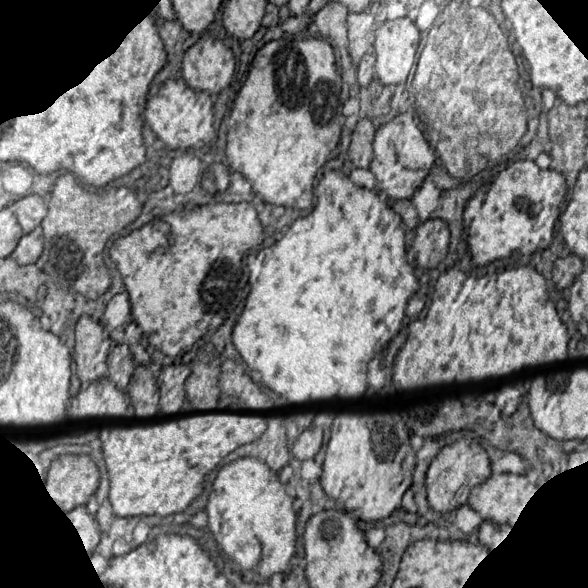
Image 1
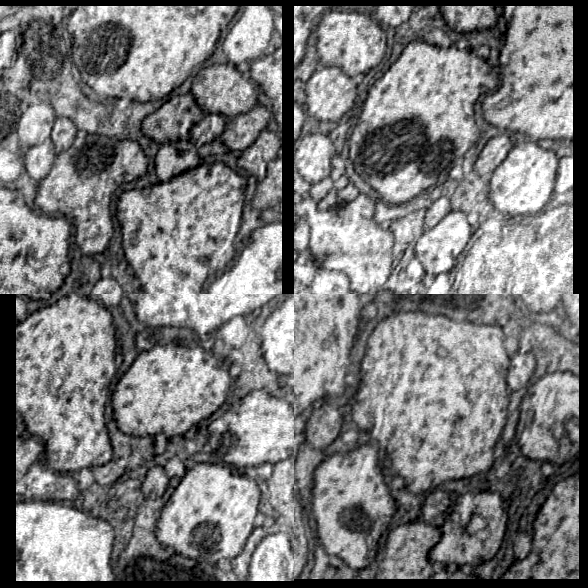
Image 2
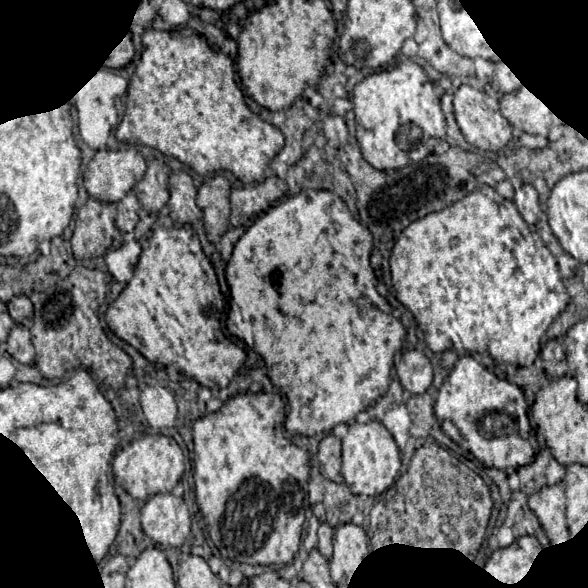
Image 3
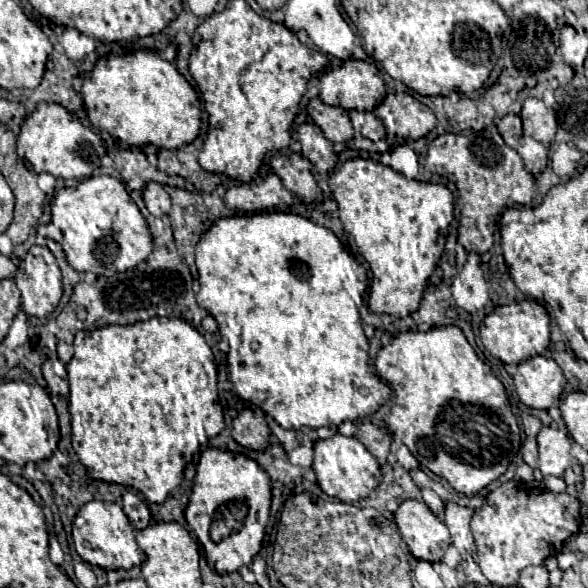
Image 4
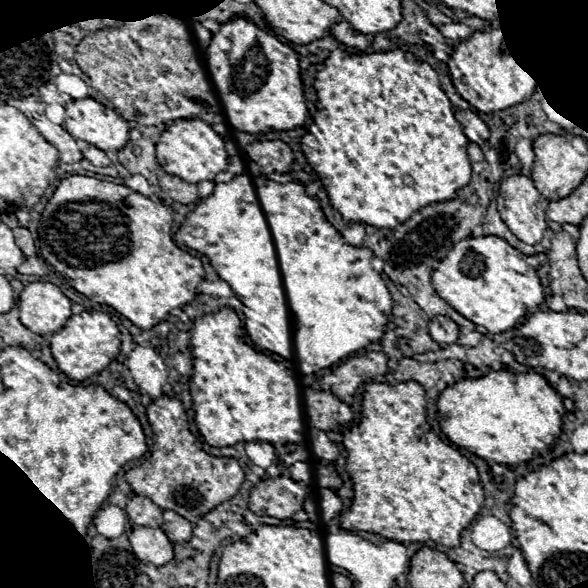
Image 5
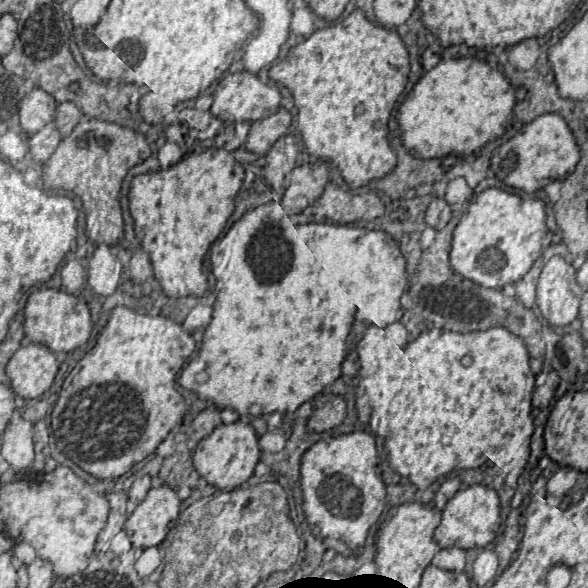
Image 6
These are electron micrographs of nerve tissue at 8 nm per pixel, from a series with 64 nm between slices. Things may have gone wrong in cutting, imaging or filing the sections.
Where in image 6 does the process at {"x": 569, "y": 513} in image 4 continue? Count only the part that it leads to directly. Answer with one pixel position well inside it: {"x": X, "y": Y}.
{"x": 62, "y": 518}

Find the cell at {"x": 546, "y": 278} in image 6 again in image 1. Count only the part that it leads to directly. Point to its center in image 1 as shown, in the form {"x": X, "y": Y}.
{"x": 449, "y": 478}

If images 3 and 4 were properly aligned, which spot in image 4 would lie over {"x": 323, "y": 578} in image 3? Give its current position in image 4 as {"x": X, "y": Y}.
{"x": 456, "y": 529}

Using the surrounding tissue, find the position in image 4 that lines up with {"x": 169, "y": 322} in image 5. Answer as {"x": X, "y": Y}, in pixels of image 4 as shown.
{"x": 432, "y": 319}

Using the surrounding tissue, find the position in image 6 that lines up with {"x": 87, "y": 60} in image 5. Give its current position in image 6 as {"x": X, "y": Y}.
{"x": 172, "y": 580}

